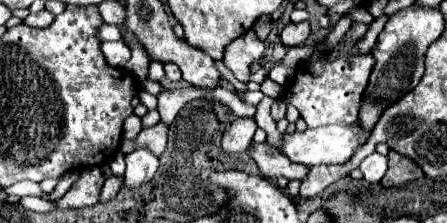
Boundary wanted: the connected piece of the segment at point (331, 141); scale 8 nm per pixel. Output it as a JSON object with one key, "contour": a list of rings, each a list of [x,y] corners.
{"contour":[[[328,126],[328,128],[308,128],[306,132],[294,132],[294,134],[284,134],[284,146],[280,148],[292,162],[300,162],[306,166],[314,164],[346,164],[358,146],[366,144],[368,132],[360,126]]]}

